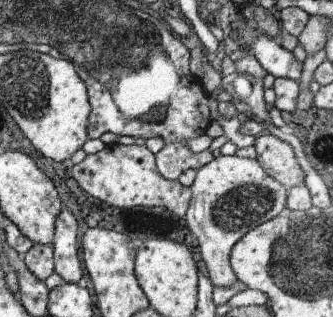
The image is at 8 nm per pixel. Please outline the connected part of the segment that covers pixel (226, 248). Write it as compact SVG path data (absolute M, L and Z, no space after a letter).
M216 154L211 162L197 171L190 189L192 203L184 218L199 241L198 249L206 264L209 280L214 286L230 286L237 279L230 261L233 248L245 233L287 212L286 189L262 169L257 158L238 154Z

